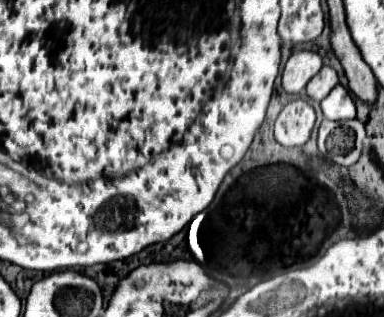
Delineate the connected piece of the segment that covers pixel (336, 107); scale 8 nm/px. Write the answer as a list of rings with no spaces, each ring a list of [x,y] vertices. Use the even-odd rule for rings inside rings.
[[[337,85],[337,87],[321,101],[321,109],[323,109],[323,115],[325,115],[327,119],[335,119],[335,121],[355,119],[355,101],[353,101],[351,93],[349,93],[343,85]]]

